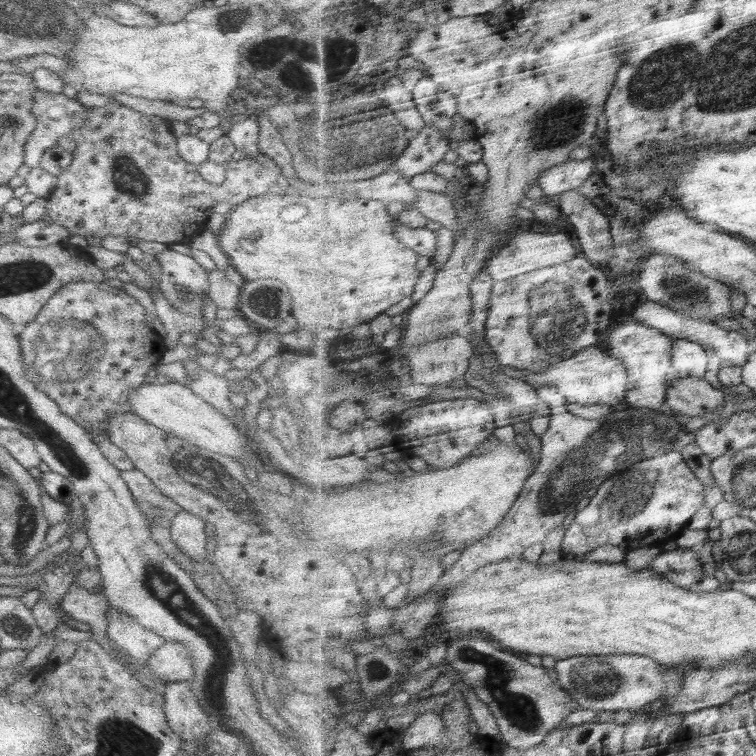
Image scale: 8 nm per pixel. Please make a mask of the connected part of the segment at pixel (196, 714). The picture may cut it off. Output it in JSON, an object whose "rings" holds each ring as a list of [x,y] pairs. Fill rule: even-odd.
{"rings":[[[188,681],[167,683],[163,698],[166,722],[182,742],[206,738],[210,734],[209,717]]]}

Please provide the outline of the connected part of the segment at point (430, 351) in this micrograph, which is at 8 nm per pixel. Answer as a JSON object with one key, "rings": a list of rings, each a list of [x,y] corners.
{"rings":[[[456,332],[451,336],[436,336],[432,342],[412,349],[406,357],[410,359],[413,369],[413,383],[434,386],[436,389],[452,386],[457,378],[470,370],[471,358],[477,354],[474,347],[473,343],[465,340],[462,332]]]}

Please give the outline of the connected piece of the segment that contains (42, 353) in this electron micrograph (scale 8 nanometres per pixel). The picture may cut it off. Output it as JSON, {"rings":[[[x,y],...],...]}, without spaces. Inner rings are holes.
{"rings":[[[85,281],[66,284],[44,304],[34,321],[16,332],[26,364],[26,378],[90,436],[106,430],[114,413],[130,411],[130,390],[140,388],[147,372],[169,357],[165,339],[150,329],[146,321],[148,311],[144,306],[117,283],[111,283],[110,290],[106,284],[106,290],[99,289],[99,285]]]}

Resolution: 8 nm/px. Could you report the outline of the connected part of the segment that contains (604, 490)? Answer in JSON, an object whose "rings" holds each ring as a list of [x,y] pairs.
{"rings":[[[670,451],[664,453],[663,455],[658,455],[656,457],[652,457],[646,459],[645,461],[640,461],[637,465],[634,465],[630,470],[626,470],[626,472],[618,473],[613,477],[610,477],[606,483],[602,483],[600,488],[598,488],[598,492],[593,496],[589,505],[577,513],[575,520],[573,521],[570,528],[567,530],[567,536],[563,541],[563,550],[565,554],[575,553],[575,554],[586,554],[587,552],[592,552],[596,550],[598,547],[604,545],[616,545],[619,547],[624,547],[629,551],[640,550],[646,547],[656,547],[662,546],[664,543],[668,541],[676,541],[680,536],[682,536],[683,532],[686,528],[688,528],[691,520],[698,514],[699,510],[706,505],[706,485],[702,482],[702,479],[697,477],[697,474],[693,471],[693,467],[689,465],[685,461],[683,451]]]}

